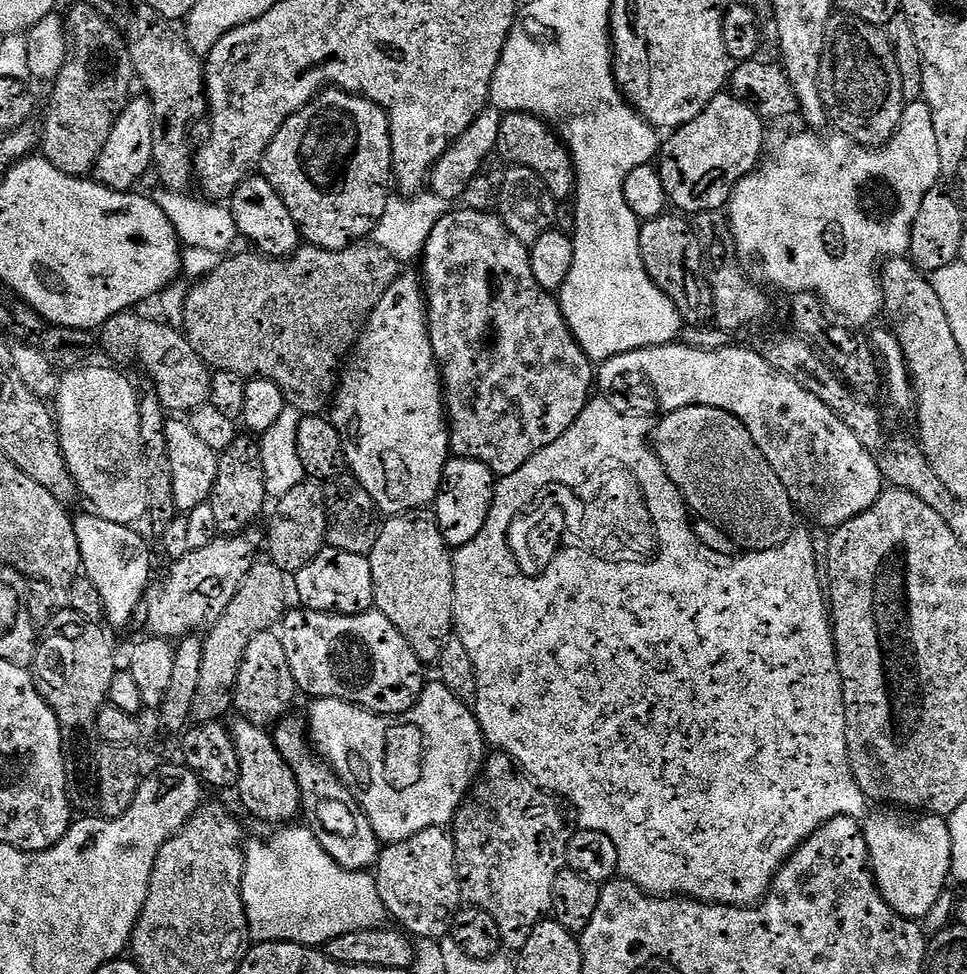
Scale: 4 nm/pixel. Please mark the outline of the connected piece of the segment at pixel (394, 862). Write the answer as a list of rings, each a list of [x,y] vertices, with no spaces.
[[[427,828],[414,833],[402,842],[381,847],[380,856],[376,859],[374,875],[378,894],[384,903],[384,912],[392,915],[397,920],[395,923],[405,933],[413,937],[421,936],[419,939],[424,942],[436,942],[449,935],[452,918],[461,907],[462,897],[460,879],[456,873],[456,847],[451,835],[444,828]]]

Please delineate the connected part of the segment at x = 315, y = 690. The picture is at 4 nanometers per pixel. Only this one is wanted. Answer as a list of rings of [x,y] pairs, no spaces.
[[[303,606],[285,611],[284,629],[280,640],[284,643],[282,654],[294,666],[312,664],[312,700],[332,698],[332,664],[336,664],[336,678],[402,678],[402,654],[410,651],[410,642],[378,611],[363,612],[357,616],[339,616],[337,612],[312,612]]]

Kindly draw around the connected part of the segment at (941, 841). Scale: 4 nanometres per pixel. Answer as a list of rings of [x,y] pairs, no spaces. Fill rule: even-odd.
[[[880,806],[877,808],[880,809],[878,809],[877,812],[875,812],[875,810],[869,811],[862,820],[864,837],[866,838],[866,846],[868,847],[868,862],[872,869],[872,877],[876,879],[876,889],[880,891],[882,898],[899,916],[905,916],[906,919],[913,922],[923,921],[923,916],[930,915],[932,907],[939,902],[940,895],[944,892],[944,883],[949,883],[951,877],[951,834],[948,829],[949,821],[942,816],[921,814],[919,811],[909,810],[899,806]]]

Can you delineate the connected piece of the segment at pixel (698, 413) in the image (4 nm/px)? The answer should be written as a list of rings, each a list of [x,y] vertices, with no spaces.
[[[706,406],[680,408],[663,418],[654,428],[656,456],[695,515],[725,532],[744,552],[777,548],[791,538],[797,509],[738,418]]]

